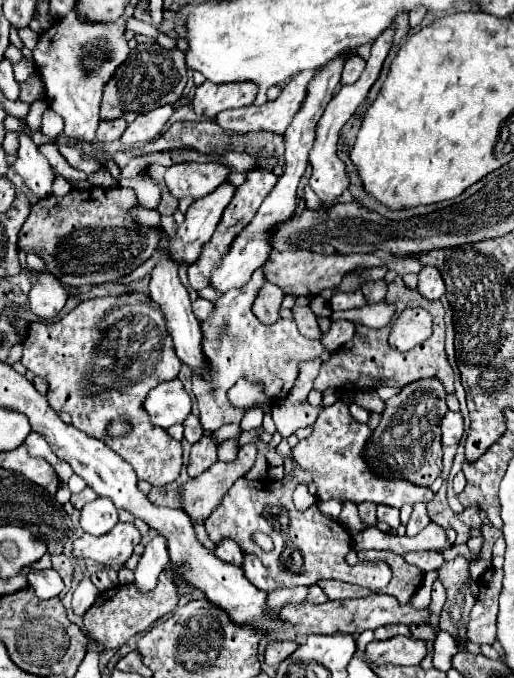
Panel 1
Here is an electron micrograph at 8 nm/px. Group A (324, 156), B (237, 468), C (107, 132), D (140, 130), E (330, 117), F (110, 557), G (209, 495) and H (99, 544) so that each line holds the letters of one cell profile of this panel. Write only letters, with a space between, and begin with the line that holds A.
A E
B G
C
D
F H

